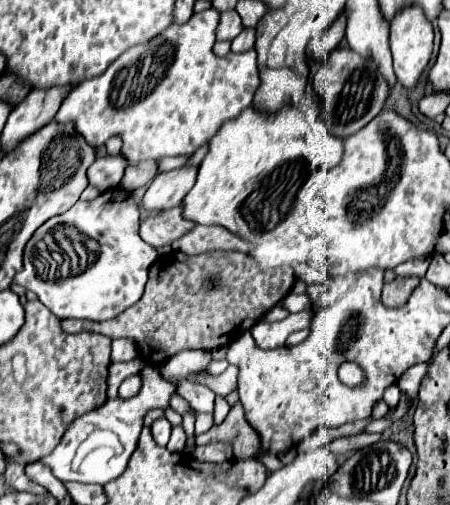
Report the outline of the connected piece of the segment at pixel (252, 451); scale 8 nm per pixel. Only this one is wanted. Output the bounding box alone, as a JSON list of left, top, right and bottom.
[196,401,260,459]

